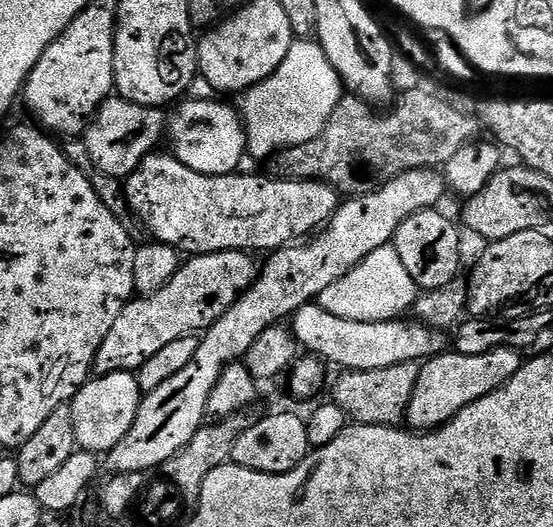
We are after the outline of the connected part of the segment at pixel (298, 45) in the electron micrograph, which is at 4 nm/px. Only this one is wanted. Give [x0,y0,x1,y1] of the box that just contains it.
[238,39,342,157]

